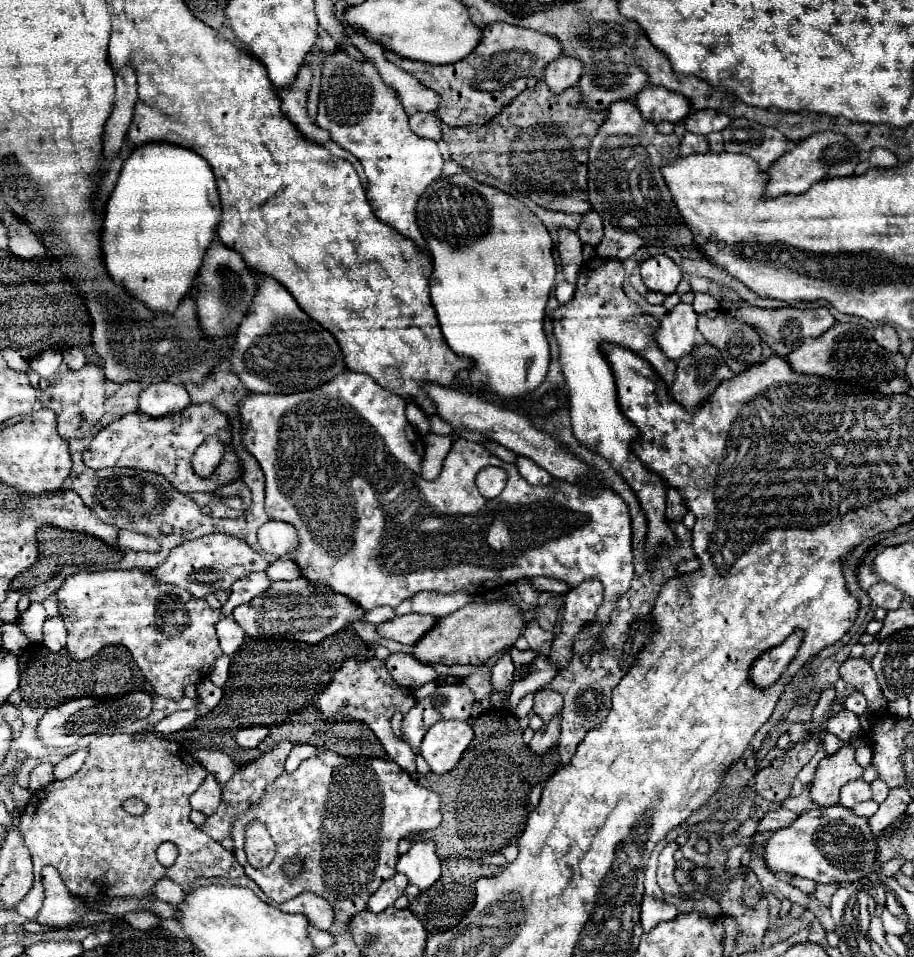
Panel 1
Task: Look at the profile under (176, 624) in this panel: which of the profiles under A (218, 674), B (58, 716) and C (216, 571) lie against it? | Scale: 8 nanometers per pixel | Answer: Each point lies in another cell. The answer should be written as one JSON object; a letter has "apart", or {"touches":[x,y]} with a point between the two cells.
{"A":{"touches":[212,664]},"B":{"touches":[102,698]},"C":{"touches":[176,586]}}

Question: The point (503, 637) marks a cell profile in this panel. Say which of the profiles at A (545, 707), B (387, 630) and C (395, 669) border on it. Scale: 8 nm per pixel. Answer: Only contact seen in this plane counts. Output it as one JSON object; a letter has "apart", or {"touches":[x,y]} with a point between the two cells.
{"A":"apart","B":{"touches":[425,633]},"C":{"touches":[420,660]}}

